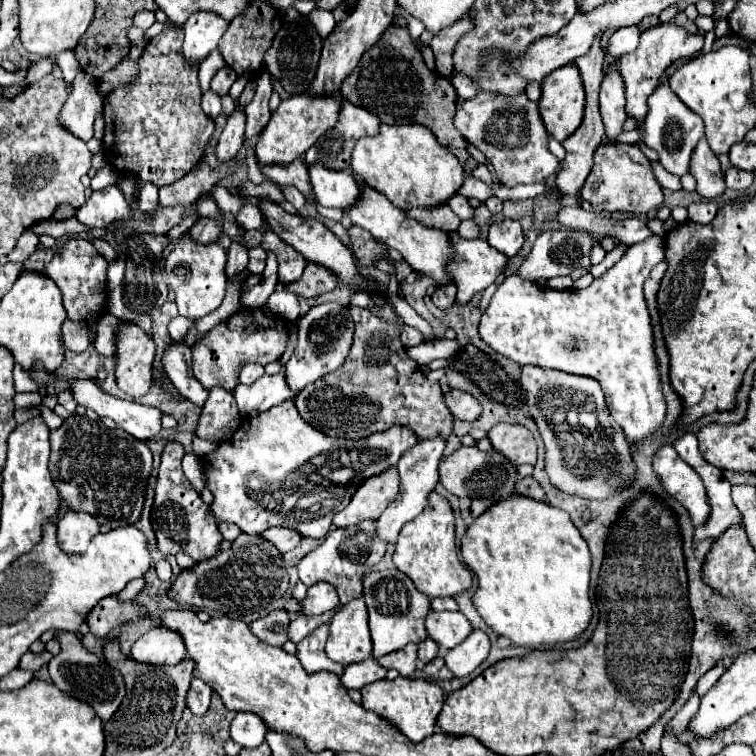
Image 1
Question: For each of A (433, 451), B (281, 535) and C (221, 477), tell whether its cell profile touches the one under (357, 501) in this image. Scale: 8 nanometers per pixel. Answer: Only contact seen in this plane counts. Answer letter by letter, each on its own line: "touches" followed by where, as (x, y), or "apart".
A: touches (395, 497)
B: apart
C: touches (358, 487)

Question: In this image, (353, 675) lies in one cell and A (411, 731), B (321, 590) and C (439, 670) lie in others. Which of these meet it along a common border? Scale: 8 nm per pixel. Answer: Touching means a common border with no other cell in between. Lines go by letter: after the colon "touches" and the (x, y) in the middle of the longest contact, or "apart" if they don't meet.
A: touches (371, 683)
B: apart
C: apart

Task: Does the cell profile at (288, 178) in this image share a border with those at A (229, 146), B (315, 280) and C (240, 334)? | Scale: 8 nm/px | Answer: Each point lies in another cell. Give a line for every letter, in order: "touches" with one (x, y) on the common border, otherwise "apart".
A: apart
B: apart
C: apart

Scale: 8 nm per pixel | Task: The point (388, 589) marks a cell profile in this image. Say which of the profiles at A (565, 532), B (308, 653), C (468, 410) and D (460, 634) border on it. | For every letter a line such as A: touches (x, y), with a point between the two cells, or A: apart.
A: apart
B: apart
C: apart
D: touches (424, 623)

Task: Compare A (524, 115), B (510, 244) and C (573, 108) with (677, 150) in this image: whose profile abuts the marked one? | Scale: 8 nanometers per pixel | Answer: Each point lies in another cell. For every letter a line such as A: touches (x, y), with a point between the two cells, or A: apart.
A: apart
B: apart
C: apart

